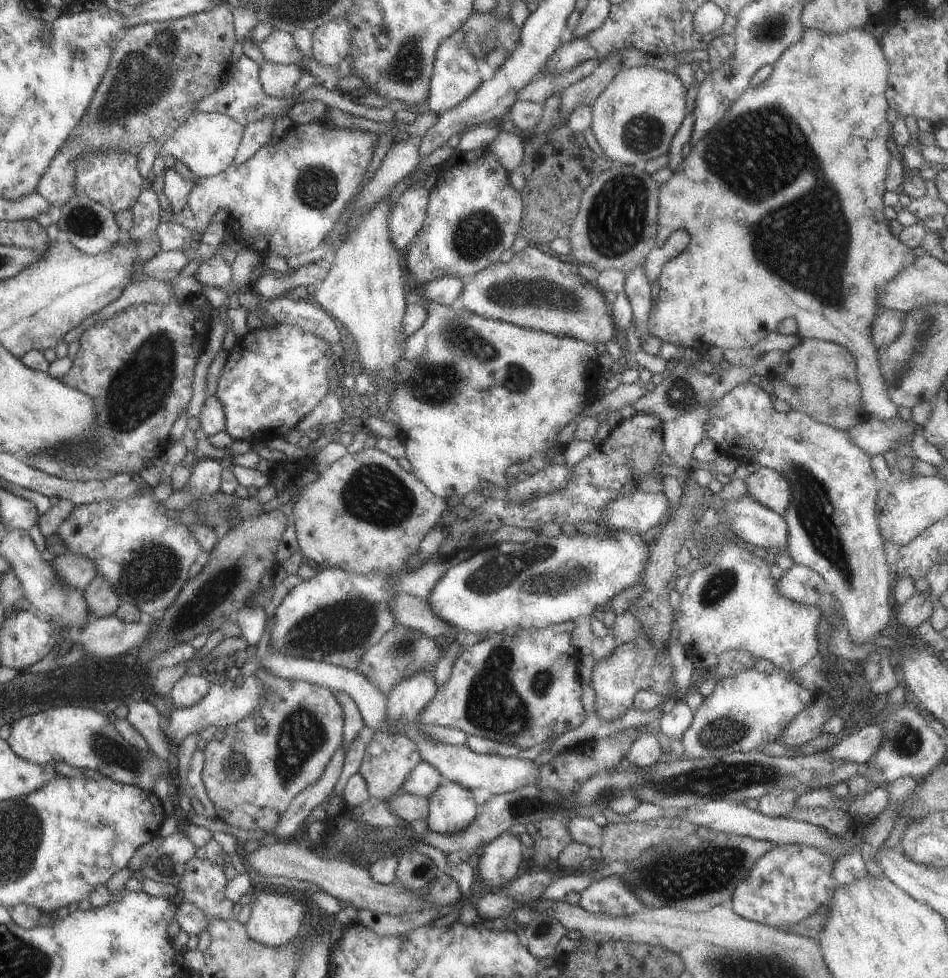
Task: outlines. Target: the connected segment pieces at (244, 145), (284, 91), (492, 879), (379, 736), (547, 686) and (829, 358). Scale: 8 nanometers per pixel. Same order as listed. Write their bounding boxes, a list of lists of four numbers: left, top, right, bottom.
[[233,118,273,166],[259,62,303,98],[479,832,523,886],[357,732,421,802],[415,622,585,750],[767,338,867,432]]

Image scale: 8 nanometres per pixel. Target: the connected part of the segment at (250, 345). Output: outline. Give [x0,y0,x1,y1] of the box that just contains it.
[215,324,335,444]

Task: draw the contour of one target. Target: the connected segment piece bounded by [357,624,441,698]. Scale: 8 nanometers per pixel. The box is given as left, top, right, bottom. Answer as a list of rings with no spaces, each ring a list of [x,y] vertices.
[[[395,624],[375,646],[365,650],[357,670],[363,676],[367,676],[381,692],[385,692],[385,698],[387,698],[387,694],[395,682],[399,682],[401,678],[405,678],[417,670],[433,666],[439,660],[439,656],[441,656],[441,652],[439,652],[437,644],[433,642],[433,638],[427,638],[427,636],[419,634],[417,630],[411,630],[403,624]]]

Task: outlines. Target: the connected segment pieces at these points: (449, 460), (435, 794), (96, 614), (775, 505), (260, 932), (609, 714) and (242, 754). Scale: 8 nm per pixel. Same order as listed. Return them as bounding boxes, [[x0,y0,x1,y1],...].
[[383,302,603,500],[427,782,477,834],[83,576,121,620],[745,468,791,514],[243,892,305,948],[589,636,671,722],[201,672,343,834]]

